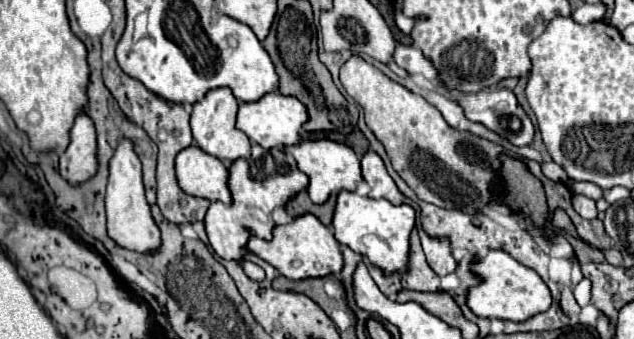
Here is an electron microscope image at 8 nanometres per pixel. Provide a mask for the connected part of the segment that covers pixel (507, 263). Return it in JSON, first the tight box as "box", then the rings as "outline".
{"box":[468,251,552,321],"outline":[[[490,251],[486,257],[478,259],[474,265],[480,275],[480,285],[472,287],[468,293],[468,305],[478,317],[504,319],[504,321],[526,321],[538,313],[544,313],[552,305],[552,295],[542,277],[530,267],[518,263],[506,251]]]}

